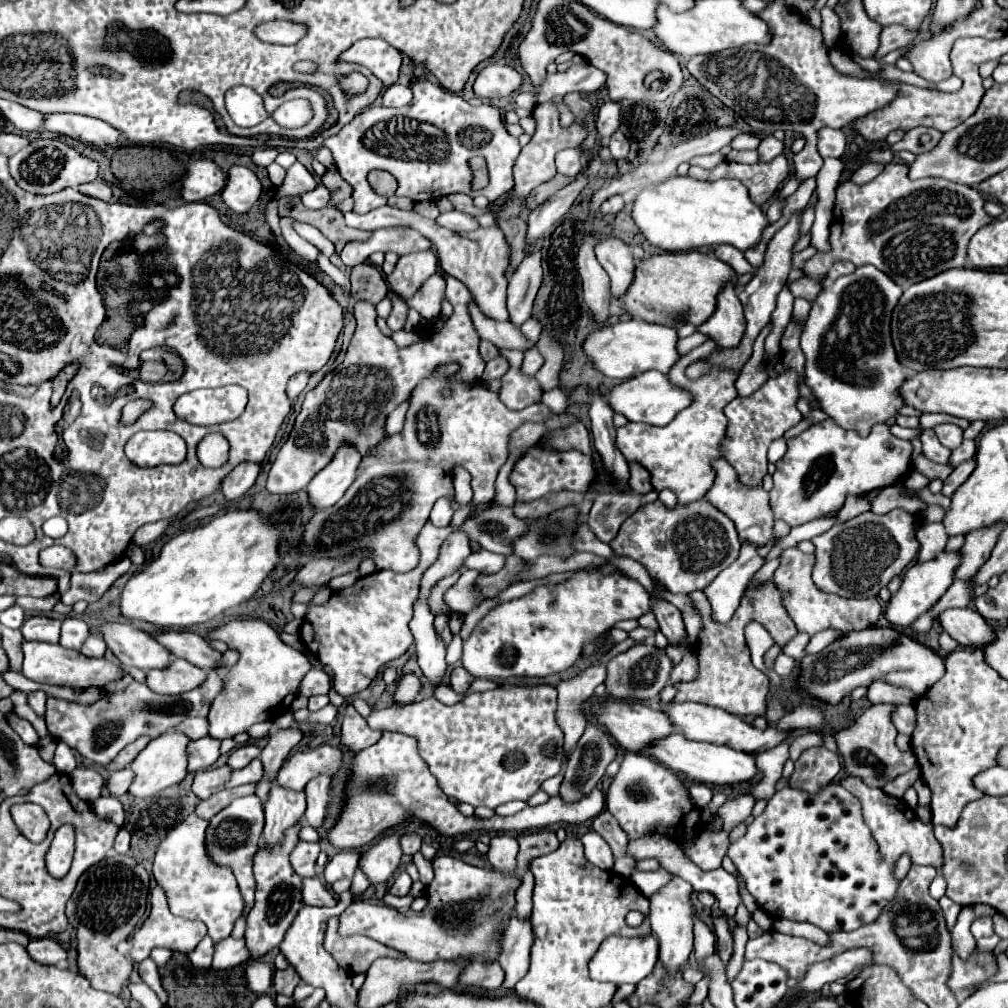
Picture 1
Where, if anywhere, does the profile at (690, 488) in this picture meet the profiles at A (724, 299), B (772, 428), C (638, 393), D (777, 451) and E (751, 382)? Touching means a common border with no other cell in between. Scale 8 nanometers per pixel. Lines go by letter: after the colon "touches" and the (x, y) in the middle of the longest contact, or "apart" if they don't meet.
A: touches (716, 342)
B: touches (727, 420)
C: touches (677, 414)
D: apart
E: touches (735, 383)

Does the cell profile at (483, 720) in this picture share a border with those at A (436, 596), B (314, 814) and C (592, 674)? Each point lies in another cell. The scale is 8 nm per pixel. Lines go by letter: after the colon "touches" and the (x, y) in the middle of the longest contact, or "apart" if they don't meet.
A: apart
B: apart
C: touches (556, 721)

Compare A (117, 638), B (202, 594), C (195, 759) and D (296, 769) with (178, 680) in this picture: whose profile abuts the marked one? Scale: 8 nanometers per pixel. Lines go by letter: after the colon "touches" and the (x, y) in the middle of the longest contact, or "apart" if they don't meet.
A: touches (159, 668)
B: apart
C: apart
D: apart

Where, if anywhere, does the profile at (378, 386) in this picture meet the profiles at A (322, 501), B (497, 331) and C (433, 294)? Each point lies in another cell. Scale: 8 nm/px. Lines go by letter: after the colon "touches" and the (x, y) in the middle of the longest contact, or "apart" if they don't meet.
A: touches (332, 459)
B: touches (473, 322)
C: touches (445, 286)

